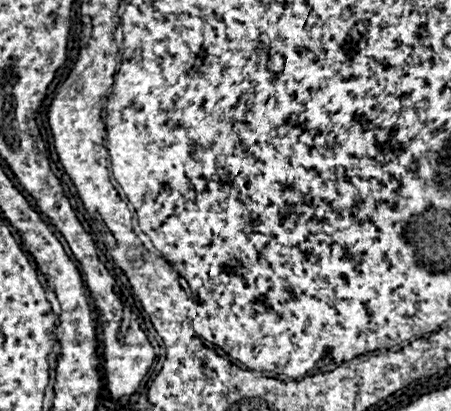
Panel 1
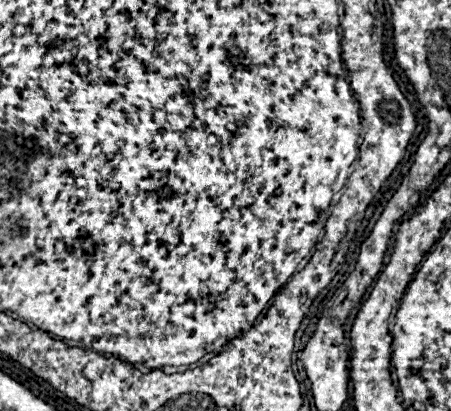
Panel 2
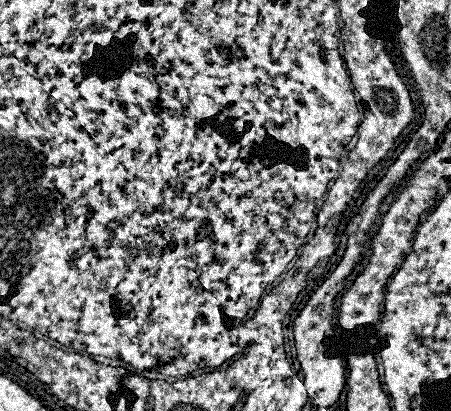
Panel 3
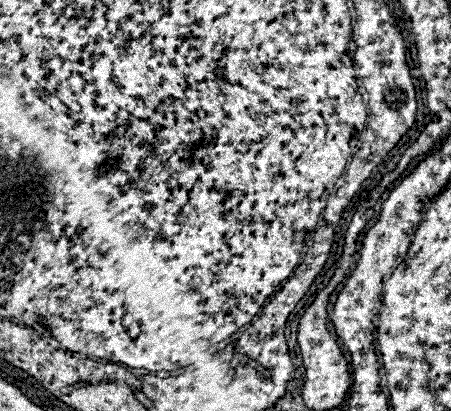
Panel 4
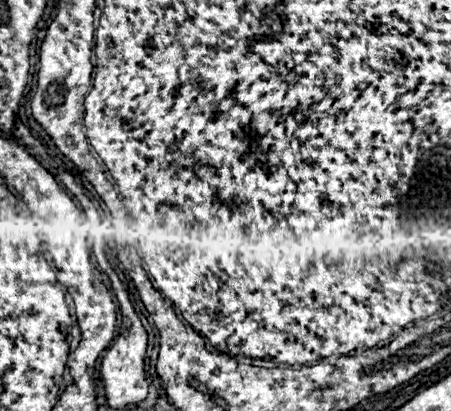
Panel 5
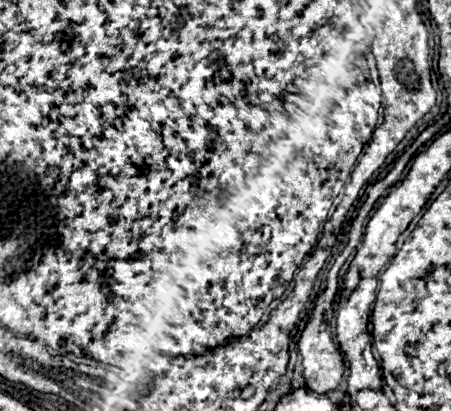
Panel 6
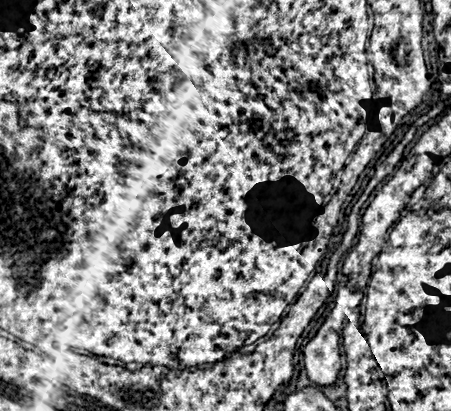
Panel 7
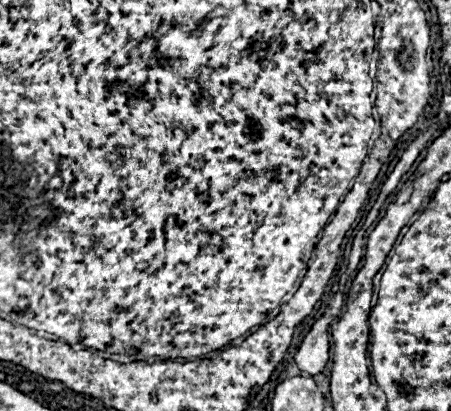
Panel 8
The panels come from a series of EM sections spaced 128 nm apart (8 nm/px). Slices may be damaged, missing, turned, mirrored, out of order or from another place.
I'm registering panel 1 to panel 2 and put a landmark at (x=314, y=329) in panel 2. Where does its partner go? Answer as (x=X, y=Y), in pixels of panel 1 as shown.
(x=142, y=317)

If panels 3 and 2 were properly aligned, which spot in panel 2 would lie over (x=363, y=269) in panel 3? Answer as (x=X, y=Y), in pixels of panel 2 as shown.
(x=371, y=277)

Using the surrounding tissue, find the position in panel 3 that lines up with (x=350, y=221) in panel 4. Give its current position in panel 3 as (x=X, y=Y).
(x=345, y=219)

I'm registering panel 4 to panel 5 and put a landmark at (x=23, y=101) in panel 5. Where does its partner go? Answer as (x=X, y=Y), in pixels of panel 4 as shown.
(x=430, y=95)

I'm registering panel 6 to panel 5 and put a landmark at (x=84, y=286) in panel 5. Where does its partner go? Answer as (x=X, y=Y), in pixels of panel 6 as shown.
(x=365, y=279)

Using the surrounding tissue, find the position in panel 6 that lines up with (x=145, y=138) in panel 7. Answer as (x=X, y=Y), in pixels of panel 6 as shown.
(x=134, y=128)

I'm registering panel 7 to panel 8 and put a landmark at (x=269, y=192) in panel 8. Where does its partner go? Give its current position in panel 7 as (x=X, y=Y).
(x=265, y=175)

